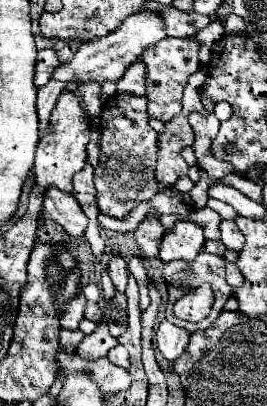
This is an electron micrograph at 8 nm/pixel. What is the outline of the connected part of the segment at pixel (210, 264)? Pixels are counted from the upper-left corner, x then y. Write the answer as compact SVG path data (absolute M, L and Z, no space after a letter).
M202 249L198 257L192 261L180 259L180 261L164 263L162 277L166 283L190 283L190 289L202 283L210 283L216 293L216 301L210 313L220 313L234 291L224 279L224 265L226 261L222 257L210 255Z

